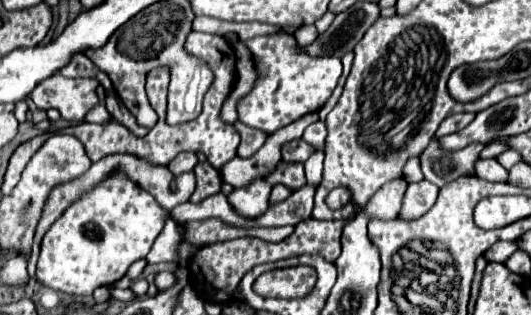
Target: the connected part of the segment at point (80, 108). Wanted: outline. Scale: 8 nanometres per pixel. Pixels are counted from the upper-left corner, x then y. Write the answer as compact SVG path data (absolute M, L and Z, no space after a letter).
M61 74L43 80L33 92L31 98L37 108L49 110L57 108L65 120L83 122L85 114L97 106L101 100L95 94L97 80L91 78L63 78Z

